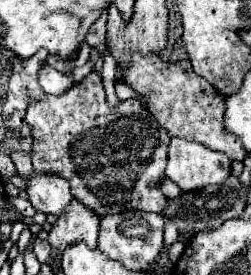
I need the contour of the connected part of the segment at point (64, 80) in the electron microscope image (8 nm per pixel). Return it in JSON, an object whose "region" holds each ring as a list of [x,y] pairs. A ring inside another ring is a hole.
{"region":[[[45,64],[43,70],[39,72],[39,84],[47,94],[63,94],[75,84],[75,80],[73,80],[73,74],[63,74]]]}

